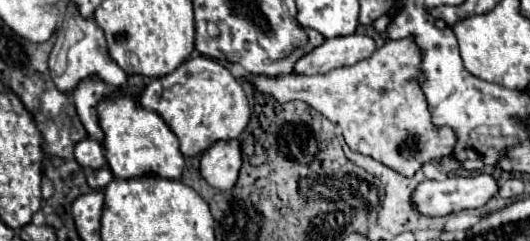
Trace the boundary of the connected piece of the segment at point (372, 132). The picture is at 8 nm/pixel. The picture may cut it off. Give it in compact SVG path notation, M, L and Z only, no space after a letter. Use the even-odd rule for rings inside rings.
M414 37L386 41L382 49L378 49L372 57L358 61L356 65L342 67L336 71L330 71L328 75L286 75L280 79L268 79L268 77L256 77L256 89L272 95L278 103L300 99L308 103L312 109L320 111L326 119L336 123L342 129L344 141L354 153L362 153L366 157L376 159L378 163L394 169L396 173L404 177L414 177L416 171L420 171L422 163L430 161L442 161L450 159L454 153L454 145L458 141L454 129L440 127L436 129L432 123L432 113L428 111L428 101L422 91L422 85L418 81L420 77L420 63L422 63L422 51L416 45Z

